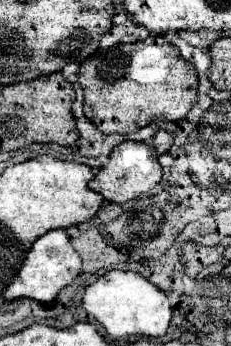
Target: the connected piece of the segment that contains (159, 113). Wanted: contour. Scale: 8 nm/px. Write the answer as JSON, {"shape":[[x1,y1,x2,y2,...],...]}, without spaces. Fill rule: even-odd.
{"shape":[[150,35,144,41,98,49,82,63,78,73,78,83,84,89,84,115,104,135,126,135,150,123,182,119,190,105,196,103,196,81,196,69,184,61,178,49,162,35]]}

